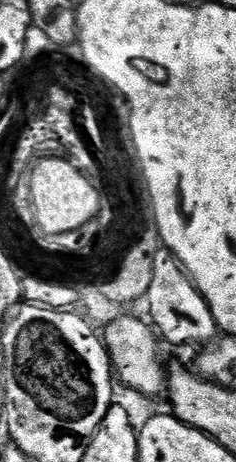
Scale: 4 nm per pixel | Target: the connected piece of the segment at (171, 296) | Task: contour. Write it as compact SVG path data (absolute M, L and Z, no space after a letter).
M164 247L159 251L159 255L155 255L151 287L143 301L144 304L149 304L148 320L162 342L201 347L218 340L219 330L211 315L211 307L207 307L207 299L203 299L185 268L177 262L177 256Z

